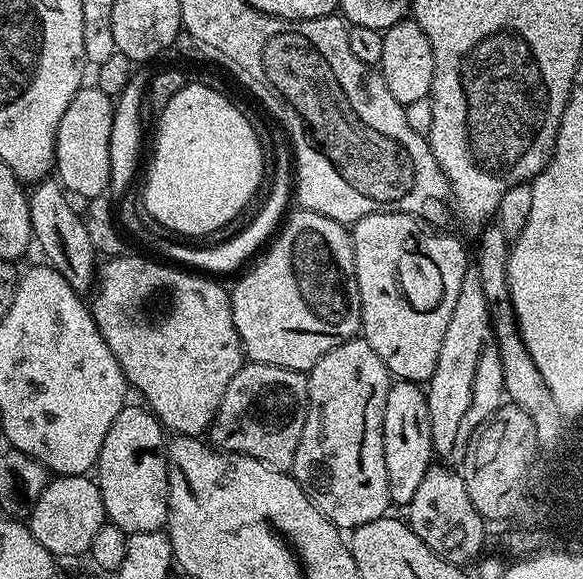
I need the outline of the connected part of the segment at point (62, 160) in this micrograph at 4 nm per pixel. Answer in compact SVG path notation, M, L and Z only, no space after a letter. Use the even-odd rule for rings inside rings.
M82 86L71 98L57 131L55 176L62 189L74 197L92 198L109 187L111 174L110 137L114 101L96 86Z

